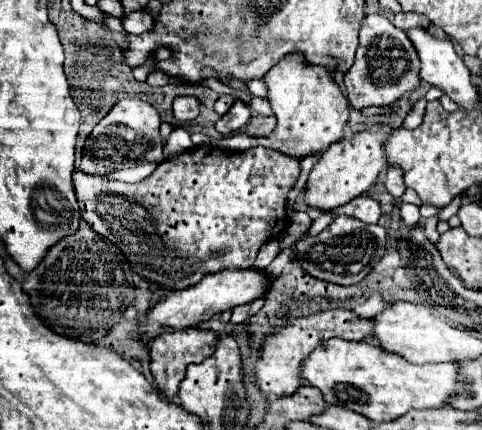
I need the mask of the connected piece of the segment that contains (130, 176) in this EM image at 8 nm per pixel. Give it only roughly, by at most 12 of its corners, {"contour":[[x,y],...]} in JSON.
{"contour":[[158,163],[115,171],[108,179],[138,183],[152,175]]}

